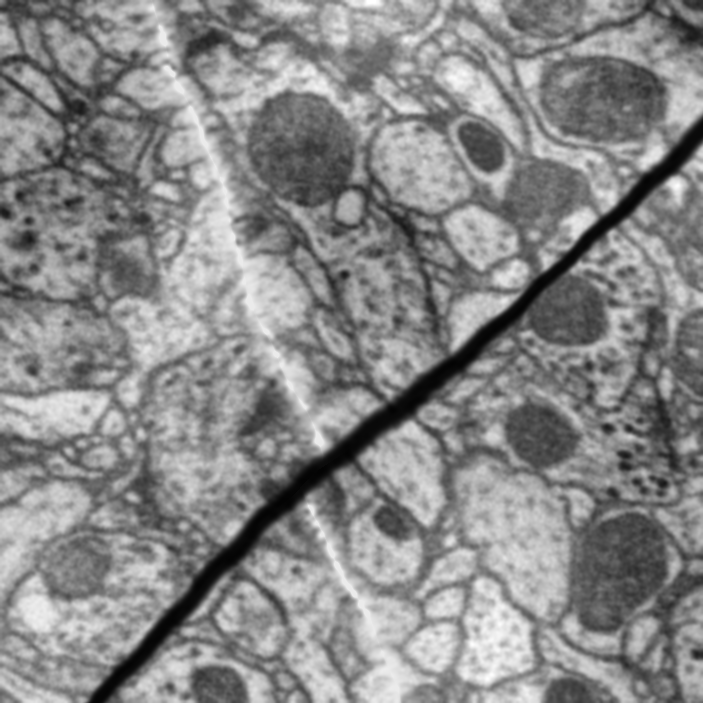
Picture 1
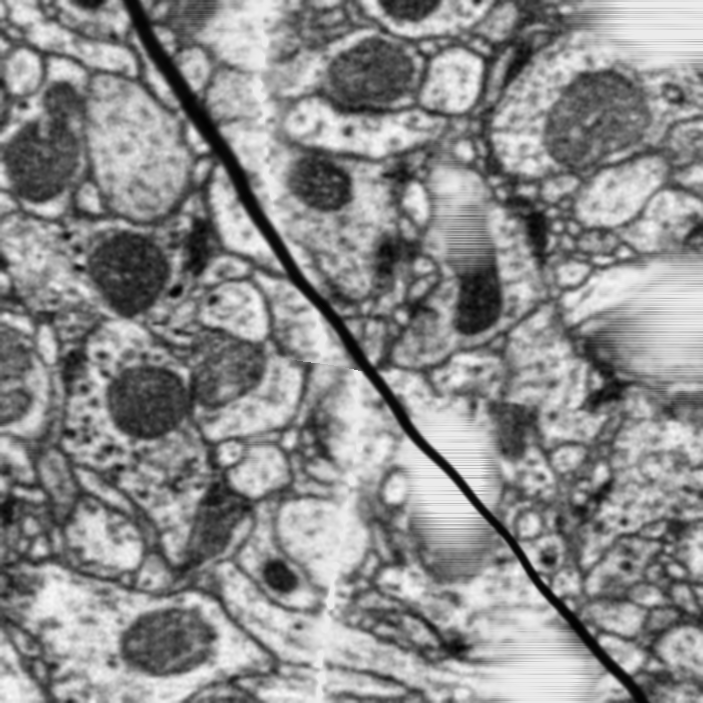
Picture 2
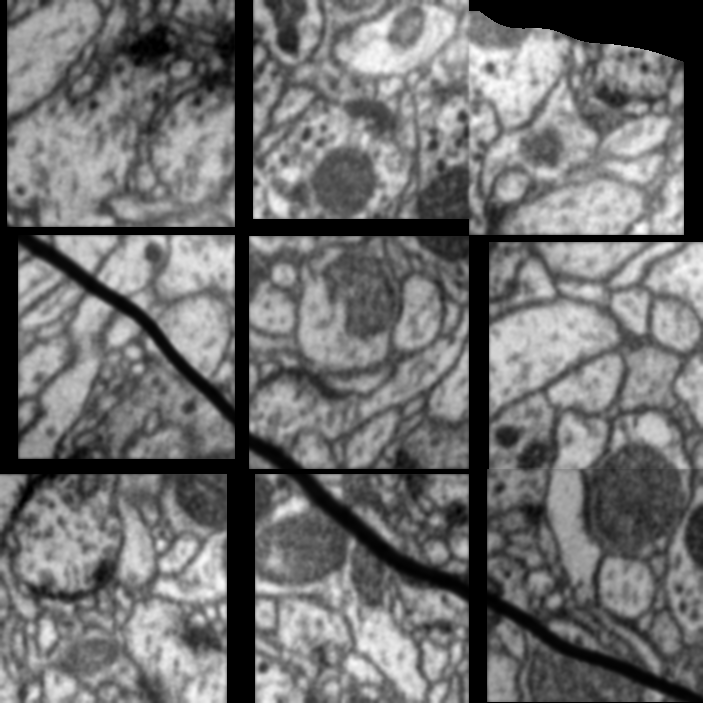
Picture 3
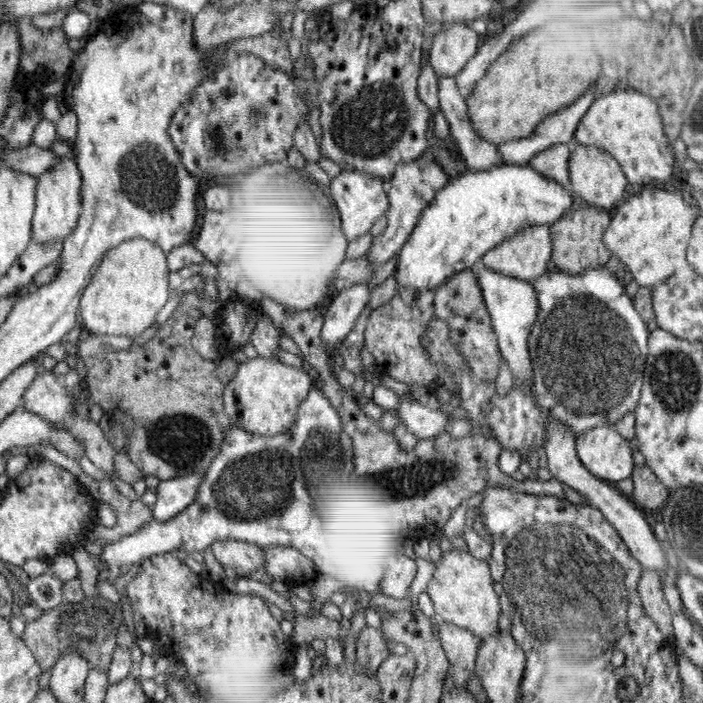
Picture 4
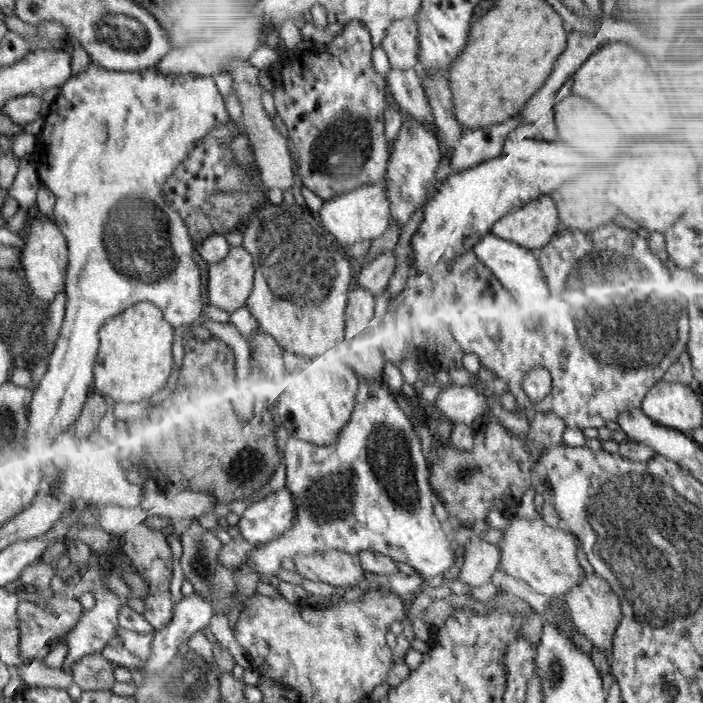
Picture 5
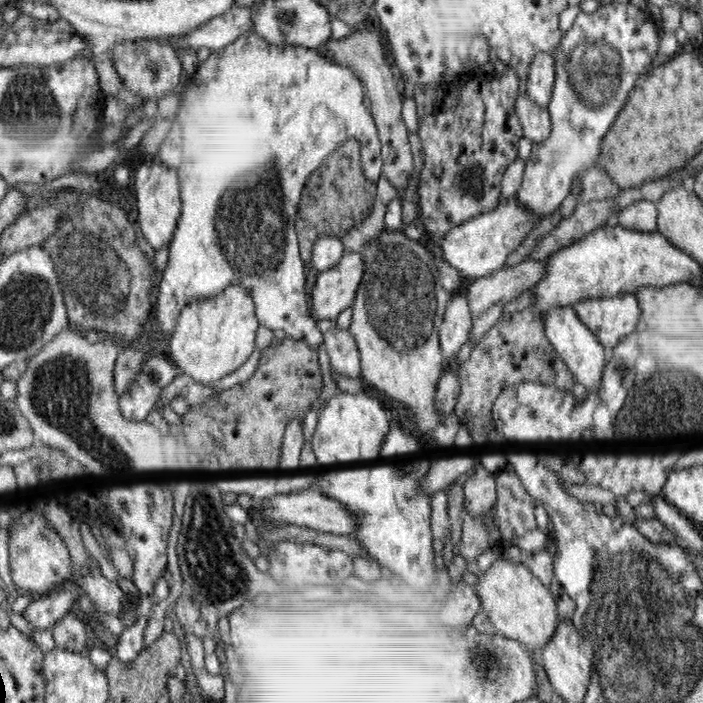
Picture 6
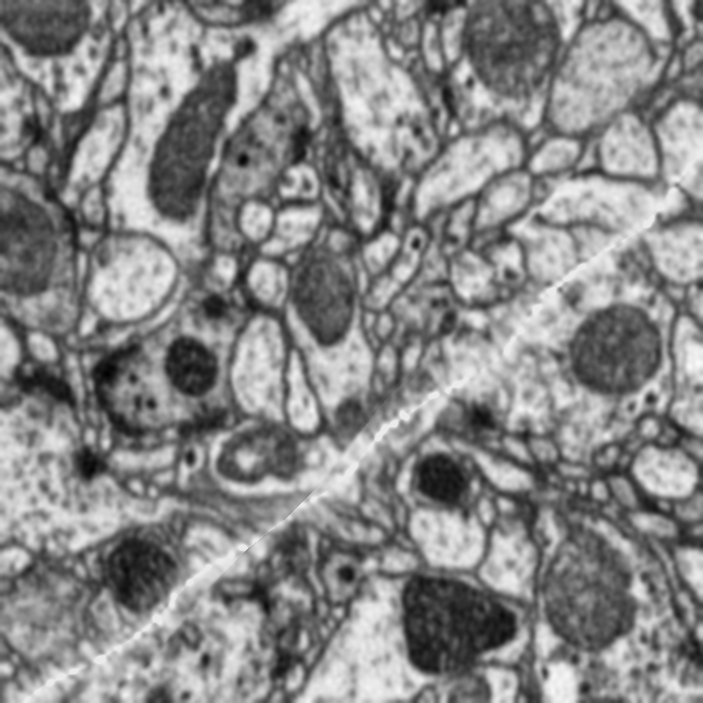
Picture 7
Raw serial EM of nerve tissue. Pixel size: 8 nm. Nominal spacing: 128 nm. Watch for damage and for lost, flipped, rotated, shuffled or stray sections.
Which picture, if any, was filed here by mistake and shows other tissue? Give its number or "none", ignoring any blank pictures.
none

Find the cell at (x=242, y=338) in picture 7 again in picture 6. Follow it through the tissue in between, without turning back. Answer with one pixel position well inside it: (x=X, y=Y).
(x=350, y=434)

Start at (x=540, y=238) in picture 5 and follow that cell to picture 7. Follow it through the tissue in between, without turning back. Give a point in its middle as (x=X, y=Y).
(x=549, y=248)

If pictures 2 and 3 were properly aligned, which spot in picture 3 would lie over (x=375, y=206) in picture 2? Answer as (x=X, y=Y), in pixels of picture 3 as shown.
(x=504, y=500)

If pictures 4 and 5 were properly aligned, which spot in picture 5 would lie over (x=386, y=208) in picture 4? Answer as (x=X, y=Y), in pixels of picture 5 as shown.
(x=374, y=225)

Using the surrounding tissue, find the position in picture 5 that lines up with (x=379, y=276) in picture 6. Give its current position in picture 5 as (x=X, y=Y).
(x=275, y=256)

